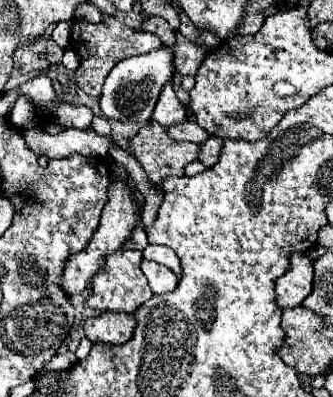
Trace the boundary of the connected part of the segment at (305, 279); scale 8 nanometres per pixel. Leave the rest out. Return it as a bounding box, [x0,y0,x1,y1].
[275,254,313,310]

